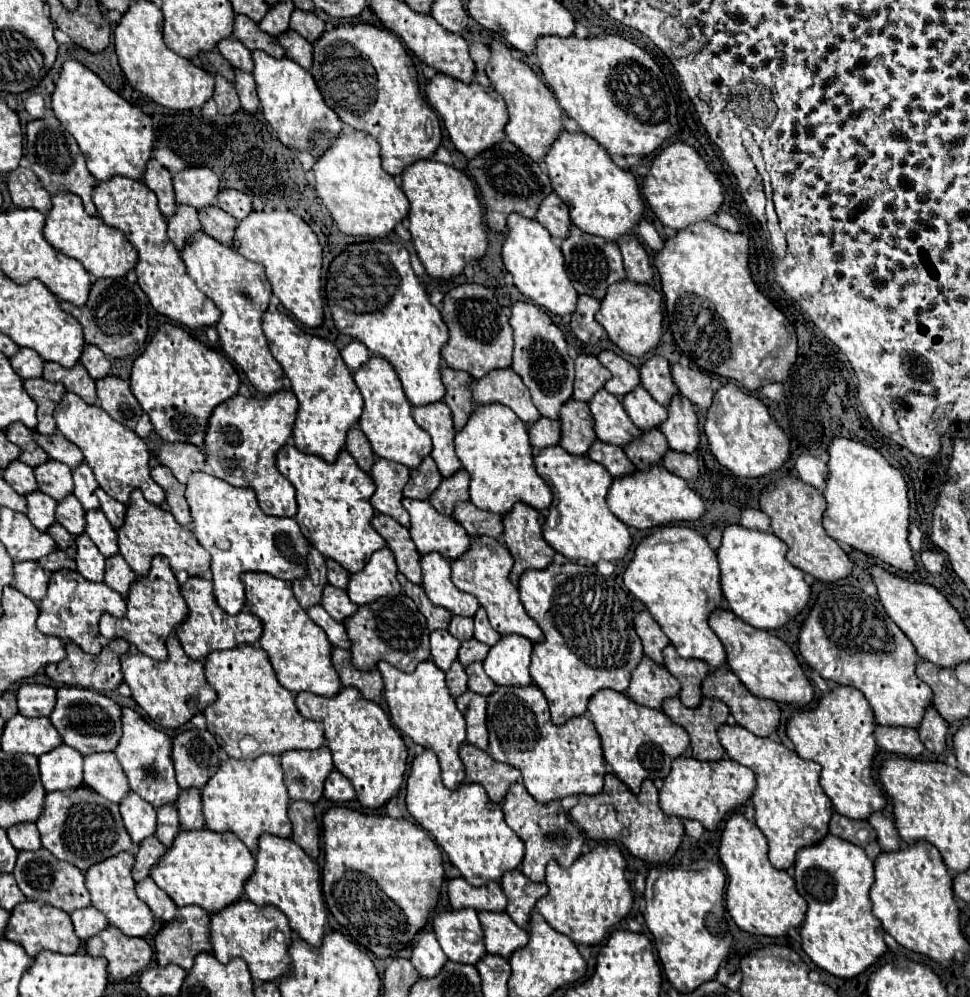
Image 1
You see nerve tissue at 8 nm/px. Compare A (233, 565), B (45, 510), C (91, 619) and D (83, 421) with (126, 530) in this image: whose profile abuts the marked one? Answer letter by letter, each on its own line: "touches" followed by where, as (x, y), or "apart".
A: touches (201, 545)
B: apart
C: apart
D: touches (144, 497)

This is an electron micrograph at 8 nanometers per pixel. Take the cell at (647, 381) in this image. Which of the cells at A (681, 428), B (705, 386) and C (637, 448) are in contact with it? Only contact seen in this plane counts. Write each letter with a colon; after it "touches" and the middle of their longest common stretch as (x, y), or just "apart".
A: touches (670, 399)
B: touches (672, 379)
C: apart

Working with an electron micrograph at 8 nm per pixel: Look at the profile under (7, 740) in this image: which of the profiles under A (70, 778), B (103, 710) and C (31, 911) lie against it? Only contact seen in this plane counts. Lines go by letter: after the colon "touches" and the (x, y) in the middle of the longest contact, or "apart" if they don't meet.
A: touches (50, 750)
B: touches (55, 729)
C: apart

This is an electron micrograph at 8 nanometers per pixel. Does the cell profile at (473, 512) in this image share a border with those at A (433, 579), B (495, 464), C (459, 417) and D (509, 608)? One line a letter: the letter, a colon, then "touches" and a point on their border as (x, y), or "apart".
A: apart
B: touches (483, 508)
C: apart
D: touches (486, 534)

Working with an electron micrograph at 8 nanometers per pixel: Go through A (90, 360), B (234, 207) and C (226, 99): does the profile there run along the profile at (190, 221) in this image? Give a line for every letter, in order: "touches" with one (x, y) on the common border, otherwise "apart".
A: apart
B: apart
C: apart

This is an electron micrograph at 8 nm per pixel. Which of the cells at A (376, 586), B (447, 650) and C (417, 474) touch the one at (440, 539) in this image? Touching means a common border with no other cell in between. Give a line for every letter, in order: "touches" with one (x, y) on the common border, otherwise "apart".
A: apart
B: apart
C: touches (416, 498)

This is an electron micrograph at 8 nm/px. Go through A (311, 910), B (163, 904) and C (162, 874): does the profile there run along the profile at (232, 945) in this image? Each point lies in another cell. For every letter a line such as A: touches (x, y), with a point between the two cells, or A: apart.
A: touches (277, 909)
B: apart
C: touches (227, 903)

